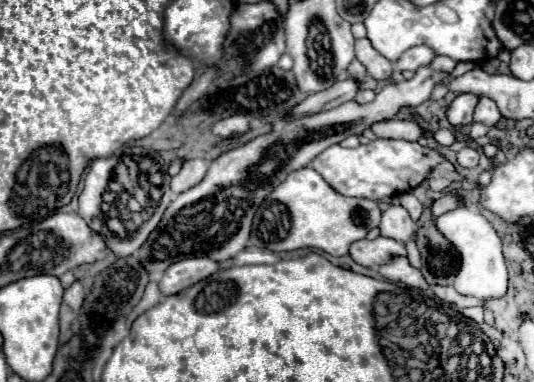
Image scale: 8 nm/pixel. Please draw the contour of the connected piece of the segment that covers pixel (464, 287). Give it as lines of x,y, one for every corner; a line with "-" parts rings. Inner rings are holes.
462,204
434,218
434,222
436,228
456,246
456,250
462,256
462,266
454,280
454,288
460,294
470,294
480,300
504,296
508,284
508,272
502,256
502,240
492,228
492,224
486,220
486,216
474,204

